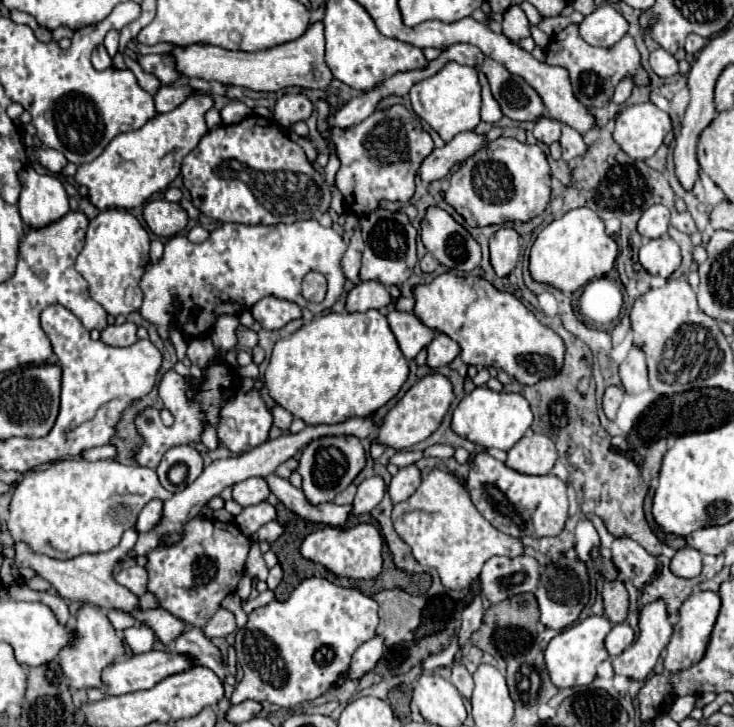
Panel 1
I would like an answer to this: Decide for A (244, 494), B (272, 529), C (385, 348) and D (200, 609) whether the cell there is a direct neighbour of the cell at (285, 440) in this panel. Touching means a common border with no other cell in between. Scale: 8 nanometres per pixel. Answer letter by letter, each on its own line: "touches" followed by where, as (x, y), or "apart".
A: touches (248, 477)
B: apart
C: touches (340, 421)
D: touches (174, 542)

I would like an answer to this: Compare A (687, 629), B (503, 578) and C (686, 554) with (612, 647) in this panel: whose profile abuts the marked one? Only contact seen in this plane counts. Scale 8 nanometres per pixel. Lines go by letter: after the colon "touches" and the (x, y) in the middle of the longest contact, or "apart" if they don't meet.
A: apart
B: apart
C: apart

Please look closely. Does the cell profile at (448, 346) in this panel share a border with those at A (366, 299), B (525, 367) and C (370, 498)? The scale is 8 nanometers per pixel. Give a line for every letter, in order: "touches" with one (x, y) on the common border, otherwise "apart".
A: apart
B: touches (451, 338)
C: apart

